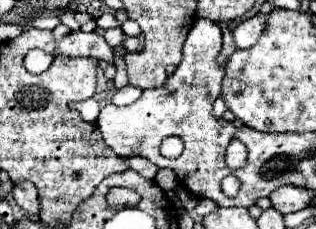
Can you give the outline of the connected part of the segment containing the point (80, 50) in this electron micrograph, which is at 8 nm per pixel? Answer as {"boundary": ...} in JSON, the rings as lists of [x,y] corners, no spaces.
{"boundary":[[[60,24],[54,30],[54,38],[58,42],[58,54],[64,56],[92,56],[92,58],[102,58],[112,64],[112,48],[106,44],[106,40],[92,32],[86,34],[82,30],[70,30],[68,26]]]}

